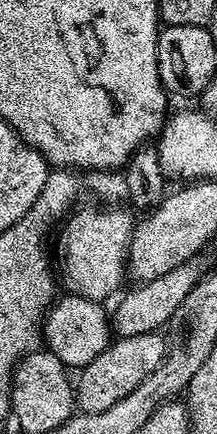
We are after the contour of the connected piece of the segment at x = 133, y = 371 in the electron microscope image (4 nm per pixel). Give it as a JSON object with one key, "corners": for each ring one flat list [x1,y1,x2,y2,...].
{"corners":[[160,333,140,334,139,336,127,336,110,341,109,347,91,364,80,367,75,378,75,406,80,413,98,414,106,408,111,408,111,404,123,400,127,392,135,392,151,372,161,363,162,357,167,349,167,342,164,337,161,339]]}

